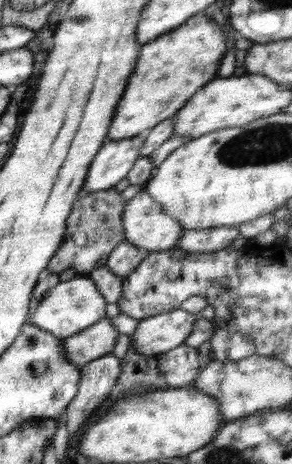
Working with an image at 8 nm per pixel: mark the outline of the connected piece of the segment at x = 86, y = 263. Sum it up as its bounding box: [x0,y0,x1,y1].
[46,187,127,275]

